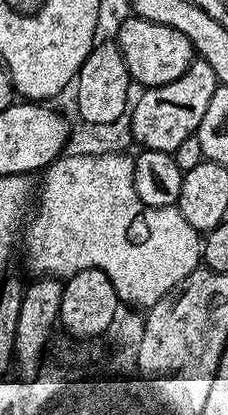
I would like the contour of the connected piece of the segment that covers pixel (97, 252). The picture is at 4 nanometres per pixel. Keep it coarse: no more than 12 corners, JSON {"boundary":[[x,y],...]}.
{"boundary":[[133,156],[43,172],[35,274],[110,277],[153,307],[202,263],[180,208],[134,193]]}

